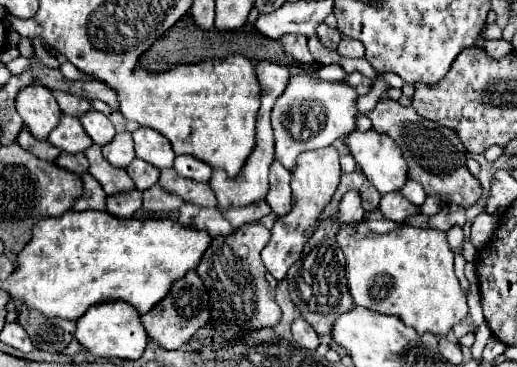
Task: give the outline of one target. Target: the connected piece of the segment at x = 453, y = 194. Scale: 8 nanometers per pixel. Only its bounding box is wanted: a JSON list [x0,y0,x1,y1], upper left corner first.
[368,101,482,207]

